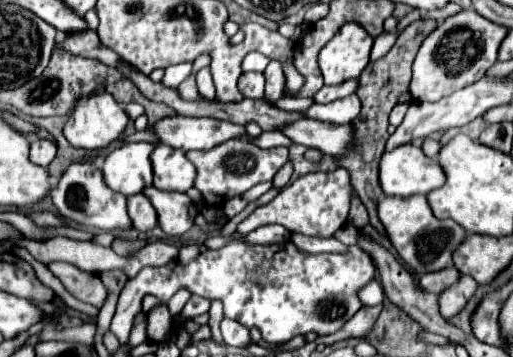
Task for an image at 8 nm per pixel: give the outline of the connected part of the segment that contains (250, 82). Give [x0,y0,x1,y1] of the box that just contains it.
[239,72,265,100]

